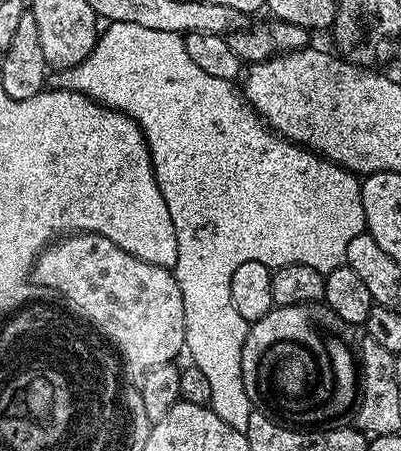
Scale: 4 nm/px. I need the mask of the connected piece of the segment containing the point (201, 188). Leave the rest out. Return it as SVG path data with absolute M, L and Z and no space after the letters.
M128 21L110 23L99 34L98 44L94 51L80 65L70 67L67 71L51 74L48 79L49 86L56 91L79 91L95 103L101 103L103 107L109 107L115 111L123 111L142 130L142 136L146 139L146 147L150 151L150 160L154 166L154 176L160 185L160 193L164 193L164 205L168 205L168 217L172 217L172 225L176 225L176 265L172 268L176 281L180 285L180 297L184 297L184 325L186 326L185 350L190 351L189 362L204 373L208 380L208 386L212 389L212 397L208 404L210 410L220 417L232 429L245 432L248 429L248 417L252 410L252 404L248 393L244 389L244 377L242 376L242 350L244 349L244 331L240 326L240 320L234 313L232 305L232 273L236 273L236 265L244 265L244 261L258 261L262 265L268 265L271 269L277 269L288 264L304 264L309 268L325 275L332 269L345 264L348 243L358 235L365 232L366 218L364 217L363 197L361 182L352 171L344 171L335 167L328 160L321 158L312 151L300 147L296 143L283 139L281 135L270 130L262 122L253 107L246 102L243 94L234 88L235 84L228 79L211 77L204 73L200 65L188 57L186 40L182 35L168 33L160 29L144 29L144 25L132 25Z

